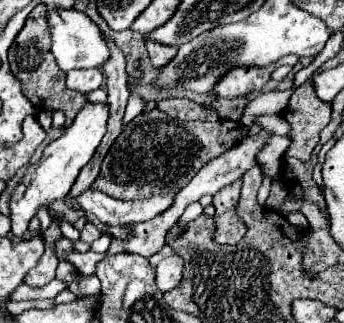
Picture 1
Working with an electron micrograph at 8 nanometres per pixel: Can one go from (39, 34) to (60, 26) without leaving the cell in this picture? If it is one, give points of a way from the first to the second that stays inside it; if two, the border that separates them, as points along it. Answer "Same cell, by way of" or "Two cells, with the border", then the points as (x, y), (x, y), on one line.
Two cells, with the border (48, 11), (47, 18), (52, 34), (51, 52), (57, 61), (58, 67), (66, 73)

